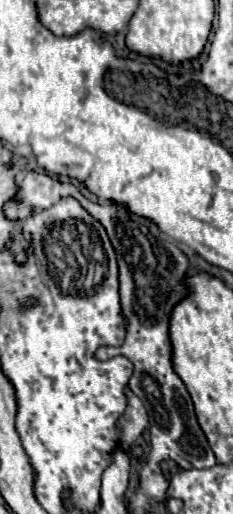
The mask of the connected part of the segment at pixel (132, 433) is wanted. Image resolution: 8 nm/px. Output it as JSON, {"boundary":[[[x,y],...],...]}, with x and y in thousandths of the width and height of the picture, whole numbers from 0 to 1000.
{"boundary":[[[541,759],[541,767],[549,767],[549,794],[532,809],[506,817],[506,829],[524,837],[524,856],[515,856],[524,872],[567,872],[584,852],[635,833],[635,805],[592,770],[575,770],[558,759]]]}

